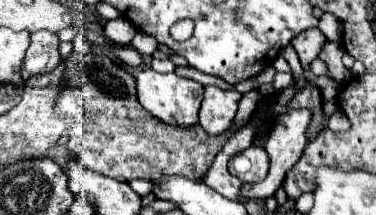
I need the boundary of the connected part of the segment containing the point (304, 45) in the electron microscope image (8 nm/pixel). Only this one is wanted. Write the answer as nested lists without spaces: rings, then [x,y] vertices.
[[[316,27],[314,29],[306,29],[306,31],[302,31],[300,35],[296,35],[292,39],[292,47],[296,49],[296,53],[300,57],[300,63],[302,63],[302,69],[304,69],[304,77],[308,81],[314,79],[314,75],[310,71],[310,63],[318,57],[318,53],[322,51],[326,41],[328,41],[326,35],[320,29],[316,29]]]

